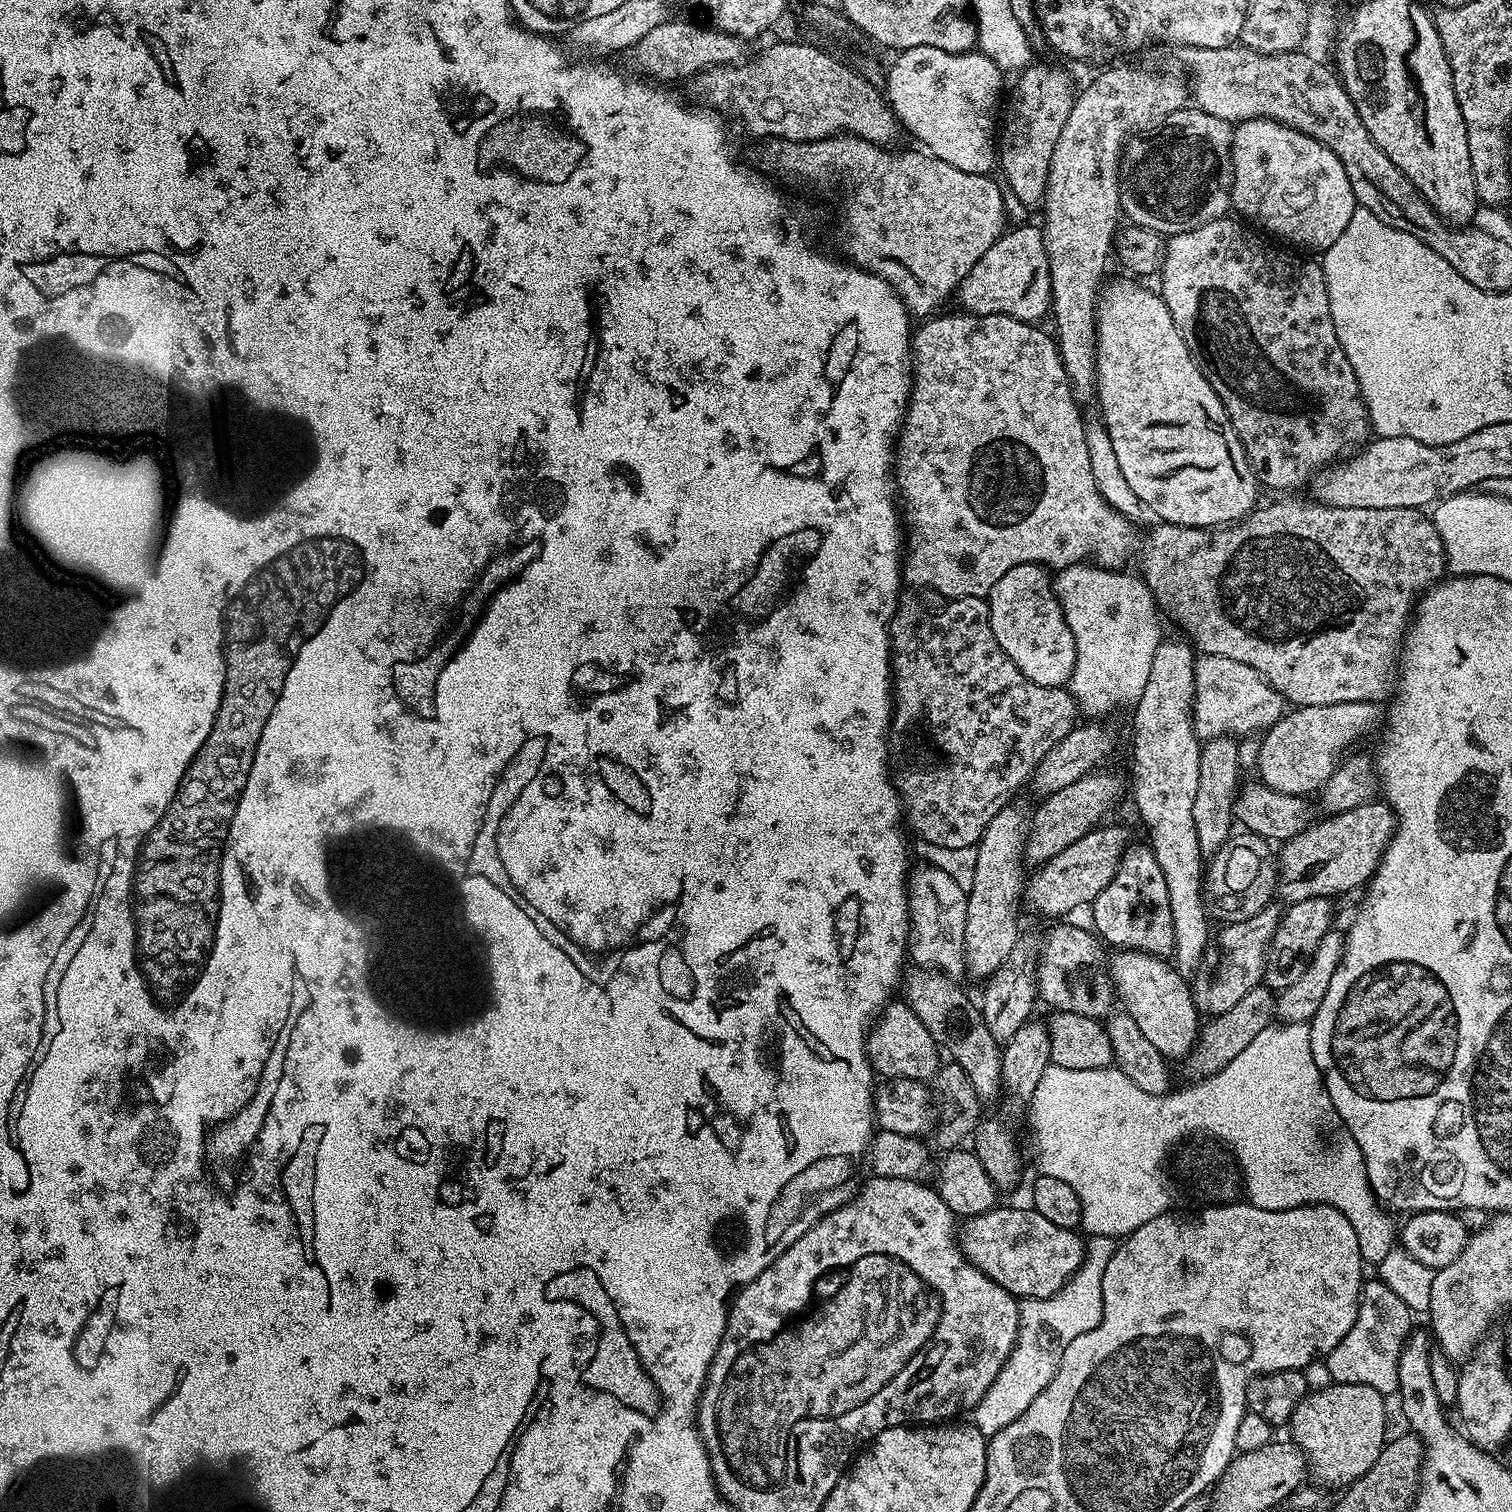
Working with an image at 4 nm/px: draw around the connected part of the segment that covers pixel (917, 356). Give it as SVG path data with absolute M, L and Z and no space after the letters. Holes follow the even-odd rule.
M956 310L953 316L933 315L931 318L925 319L924 324L915 329L912 334L912 393L908 396L908 410L904 414L904 422L900 426L900 435L894 444L894 484L898 489L899 499L902 501L902 520L906 525L906 551L902 556L902 572L912 584L921 584L924 588L933 588L936 592L941 592L944 598L955 598L958 596L983 596L987 597L988 591L998 582L998 578L1002 574L1006 574L1008 570L1013 570L1014 566L1022 566L1023 563L1041 564L1048 570L1059 570L1061 568L1069 568L1071 564L1083 564L1088 561L1095 562L1101 568L1111 568L1120 570L1125 567L1124 564L1132 556L1132 551L1140 552L1140 568L1144 580L1148 584L1148 589L1152 592L1152 599L1156 601L1161 609L1164 608L1184 627L1187 637L1190 637L1191 643L1205 656L1219 656L1222 648L1220 648L1220 639L1224 636L1224 627L1228 624L1228 636L1232 640L1228 640L1224 644L1223 651L1230 658L1234 658L1234 662L1242 662L1242 666L1250 666L1250 670L1258 670L1258 674L1279 696L1284 697L1289 705L1305 708L1306 706L1330 706L1338 702L1381 702L1393 695L1394 689L1398 684L1398 665L1402 660L1402 645L1404 643L1404 634L1408 630L1410 617L1414 611L1414 605L1433 584L1437 583L1445 575L1446 565L1448 563L1448 555L1444 553L1442 546L1442 538L1438 534L1438 530L1434 526L1431 515L1425 514L1418 508L1391 508L1390 510L1362 510L1361 508L1343 508L1342 506L1326 506L1325 504L1317 504L1315 502L1307 502L1308 504L1299 504L1296 500L1284 500L1281 504L1268 504L1257 507L1248 513L1243 520L1236 521L1235 524L1221 526L1219 528L1187 528L1186 526L1178 526L1177 524L1157 523L1157 528L1152 528L1144 537L1136 536L1136 528L1129 517L1115 512L1106 502L1104 495L1098 490L1098 486L1094 482L1094 474L1090 470L1090 454L1088 446L1090 437L1084 429L1084 420L1080 417L1081 405L1075 396L1072 395L1072 384L1068 380L1068 375L1064 369L1064 363L1060 358L1060 350L1057 347L1055 339L1051 335L1048 336L1036 324L1027 324L1018 318L1010 318L1006 314L986 314L985 316L975 316L973 312ZM1228 584L1233 588L1233 592L1228 592Z

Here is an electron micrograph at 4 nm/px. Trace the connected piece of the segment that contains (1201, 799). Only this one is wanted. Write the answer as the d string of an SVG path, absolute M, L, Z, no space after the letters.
M1219 736L1206 740L1200 746L1198 762L1198 794L1194 794L1194 830L1198 830L1200 855L1211 856L1233 835L1236 794L1241 787L1240 748L1231 736Z

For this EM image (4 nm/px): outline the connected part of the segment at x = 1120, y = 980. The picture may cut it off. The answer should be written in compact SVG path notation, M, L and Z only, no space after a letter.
M1120 950L1115 955L1110 960L1110 971L1123 1011L1138 1022L1138 1030L1142 1030L1143 1036L1164 1055L1165 1060L1183 1061L1195 1048L1202 1027L1202 1016L1196 1011L1189 981L1184 980L1167 959L1131 950Z

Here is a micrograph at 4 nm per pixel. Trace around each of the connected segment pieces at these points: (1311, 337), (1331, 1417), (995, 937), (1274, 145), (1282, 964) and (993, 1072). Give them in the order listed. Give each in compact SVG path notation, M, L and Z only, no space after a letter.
M1225 218L1222 220L1215 220L1214 222L1206 222L1202 226L1198 226L1194 230L1190 230L1189 232L1183 232L1182 234L1178 234L1177 236L1169 236L1167 237L1166 243L1163 245L1163 263L1160 265L1158 271L1158 279L1160 278L1160 285L1158 285L1158 291L1161 296L1163 296L1164 301L1166 302L1166 306L1170 310L1170 318L1174 318L1174 326L1178 326L1178 334L1182 334L1182 342L1186 342L1186 346L1190 350L1190 354L1194 358L1194 362L1198 367L1202 370L1202 374L1206 378L1206 382L1210 382L1210 386L1212 389L1216 391L1218 394L1218 398L1222 402L1222 406L1226 410L1226 414L1228 415L1228 421L1232 423L1234 426L1234 430L1238 434L1238 438L1242 442L1242 446L1246 450L1246 458L1250 462L1250 466L1252 467L1252 473L1256 475L1257 481L1261 485L1264 484L1268 488L1277 488L1278 491L1284 492L1287 488L1300 488L1309 483L1311 481L1314 473L1329 465L1337 463L1349 456L1355 456L1357 452L1360 451L1361 448L1364 447L1365 444L1368 443L1370 439L1370 425L1368 423L1368 408L1364 405L1364 399L1362 398L1362 394L1360 393L1360 387L1358 386L1358 378L1354 374L1354 366L1350 366L1350 358L1346 358L1346 354L1342 350L1342 346L1338 342L1338 334L1334 330L1334 318L1330 318L1330 298L1328 297L1328 291L1326 290L1326 278L1324 277L1323 267L1319 263L1316 264L1312 260L1307 260L1307 255L1297 254L1295 251L1289 250L1284 246L1277 246L1275 243L1267 244L1266 241L1263 240L1265 237L1263 235L1255 236L1254 233L1251 232L1253 229L1249 227L1247 223L1241 222L1239 219L1232 220L1233 218Z
M1329 1383L1329 1388L1320 1388L1317 1390L1309 1391L1308 1395L1304 1397L1304 1400L1294 1410L1290 1421L1290 1429L1292 1428L1291 1439L1297 1444L1304 1452L1304 1456L1308 1460L1308 1470L1311 1479L1316 1479L1317 1485L1325 1484L1328 1488L1337 1488L1337 1490L1343 1490L1348 1487L1349 1484L1353 1484L1358 1478L1362 1478L1362 1474L1366 1474L1366 1470L1370 1470L1370 1466L1374 1466L1374 1462L1378 1462L1378 1454L1382 1454L1386 1443L1386 1435L1384 1431L1388 1428L1388 1408L1384 1405L1386 1402L1386 1396L1380 1393L1378 1390L1371 1386L1366 1385L1348 1385L1348 1384L1337 1384Z
M1005 806L988 823L980 843L975 845L976 873L972 888L967 889L966 938L964 939L964 967L967 975L987 978L1008 962L1016 941L1022 935L1020 908L1026 883L1024 843L1028 840L1029 817L1020 808Z
M1241 120L1233 127L1232 208L1240 211L1239 215L1245 221L1261 224L1265 233L1273 232L1277 236L1277 241L1297 244L1292 246L1300 250L1313 248L1316 254L1320 254L1338 242L1342 230L1350 226L1350 218L1357 206L1354 190L1350 190L1350 178L1346 178L1346 170L1342 170L1342 162L1338 162L1335 154L1326 150L1322 142L1276 120Z
M1326 896L1306 898L1302 902L1288 904L1283 909L1278 926L1274 930L1274 938L1268 946L1268 959L1264 962L1263 983L1273 990L1283 990L1294 986L1298 978L1306 972L1322 938L1333 927L1333 901Z
M917 967L912 971L909 971L902 980L903 1003L908 1004L910 1010L914 1010L914 1014L918 1014L918 1018L922 1018L922 1026L926 1026L926 1030L930 1030L932 1037L936 1039L937 1044L940 1045L947 1055L948 1052L952 1055L949 1057L951 1057L954 1063L962 1066L962 1070L966 1070L966 1074L970 1078L970 1086L974 1086L974 1094L978 1094L981 1101L988 1102L988 1100L994 1099L996 1095L999 1097L1002 1092L1000 1082L1002 1048L994 1033L986 1026L983 1011L977 1005L976 1008L972 1005L971 998L956 985L959 983L956 983L953 977L945 976L943 972L921 967Z

